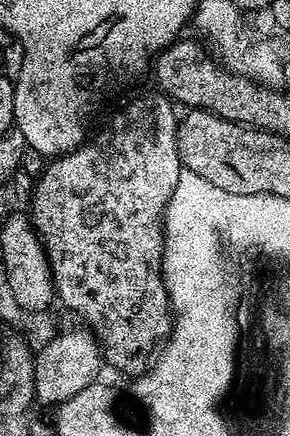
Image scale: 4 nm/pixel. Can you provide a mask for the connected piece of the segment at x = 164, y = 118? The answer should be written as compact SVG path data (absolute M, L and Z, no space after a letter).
M157 95L142 96L139 100L132 101L123 112L115 114L114 121L111 122L107 132L100 133L95 140L87 139L79 144L73 152L66 153L65 156L51 159L35 179L33 192L28 197L28 205L30 204L28 217L45 248L57 299L60 302L62 299L63 306L71 308L87 324L83 325L97 340L101 359L105 363L107 360L118 372L134 372L133 374L141 374L146 371L152 353L169 337L172 327L170 299L162 281L162 218L166 215L166 206L172 196L172 190L176 188L176 182L184 169L182 159L178 156L179 117L174 116L175 105L169 96Z

